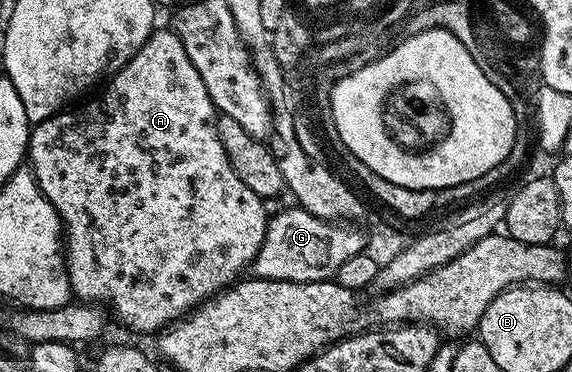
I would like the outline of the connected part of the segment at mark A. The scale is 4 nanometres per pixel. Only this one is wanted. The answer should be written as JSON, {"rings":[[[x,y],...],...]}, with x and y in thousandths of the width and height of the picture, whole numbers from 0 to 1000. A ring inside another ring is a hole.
{"rings":[[[278,73],[266,83],[253,118],[229,151],[226,169],[196,196],[178,239],[180,253],[175,261],[166,261],[161,272],[147,269],[131,288],[140,293],[126,290],[122,298],[94,304],[91,315],[66,328],[56,344],[47,387],[51,452],[61,468],[79,535],[93,546],[103,581],[114,629],[114,699],[126,790],[140,812],[164,815],[189,833],[194,828],[208,849],[210,868],[236,895],[271,901],[346,831],[357,809],[367,809],[371,798],[409,766],[430,737],[425,734],[430,723],[434,731],[463,642],[470,570],[460,554],[465,551],[462,532],[442,524],[441,508],[428,503],[428,492],[421,492],[416,478],[414,460],[407,460],[407,438],[400,438],[400,417],[393,417],[393,395],[383,371],[379,296],[372,266],[358,220],[351,215],[351,202],[344,202],[344,180],[337,180],[330,148],[323,148],[323,121],[316,116],[316,105],[309,105],[304,78]]]}

